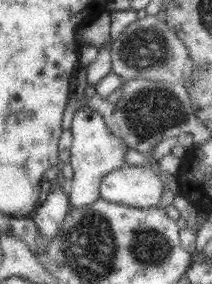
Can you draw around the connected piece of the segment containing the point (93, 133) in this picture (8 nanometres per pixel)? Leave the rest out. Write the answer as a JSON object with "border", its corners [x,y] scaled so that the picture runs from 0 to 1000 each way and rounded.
{"border":[[[415,377],[354,387],[321,447],[335,465],[325,577],[344,616],[335,637],[311,644],[316,701],[335,732],[387,732],[434,718],[467,694],[481,623],[585,577],[575,553],[604,514],[571,482],[542,479],[514,458],[472,401]]]}

